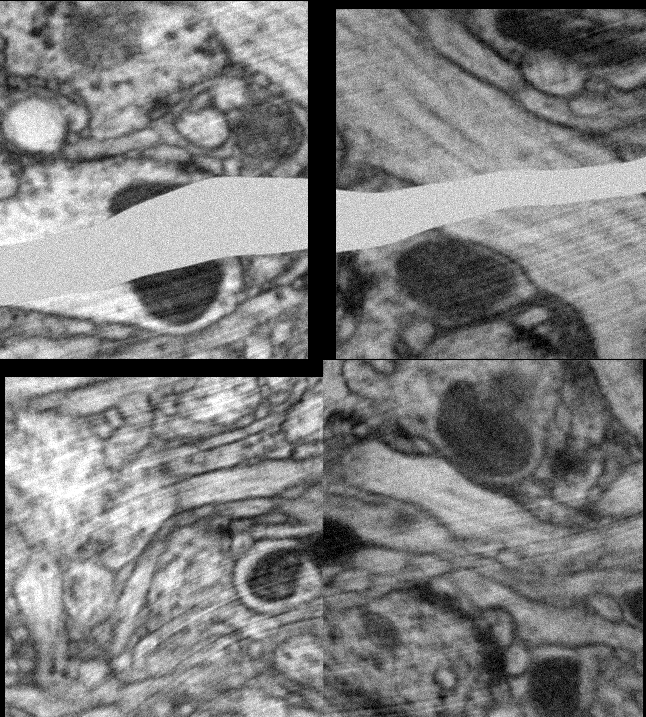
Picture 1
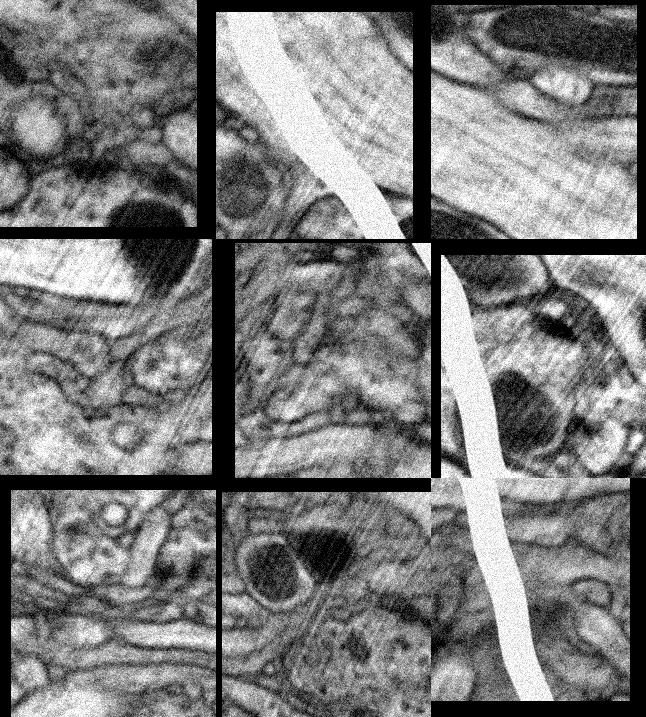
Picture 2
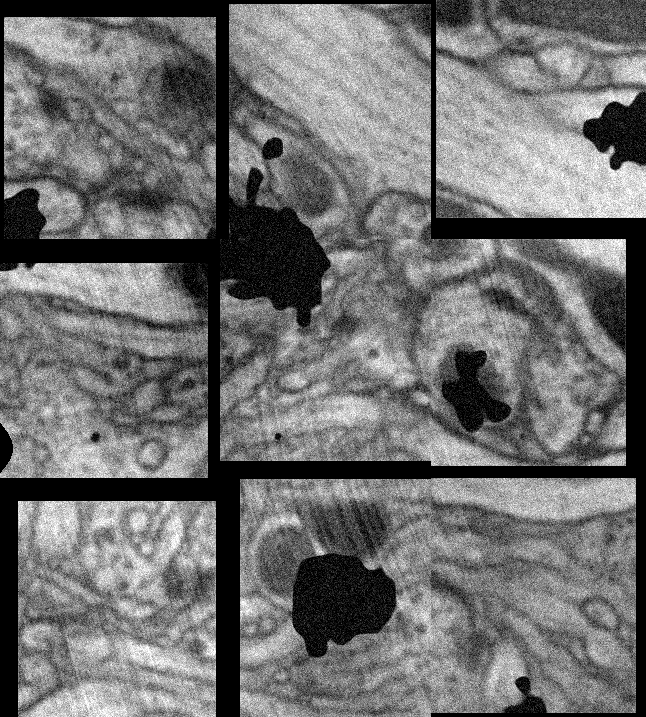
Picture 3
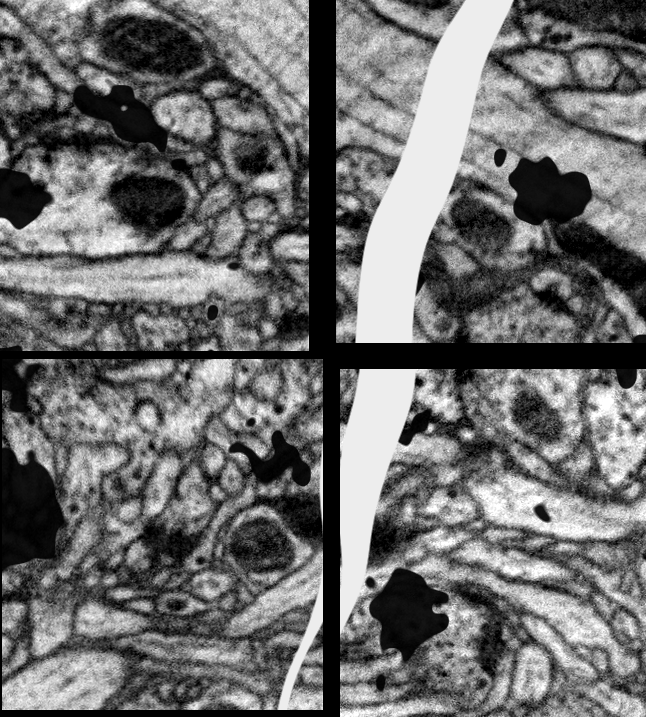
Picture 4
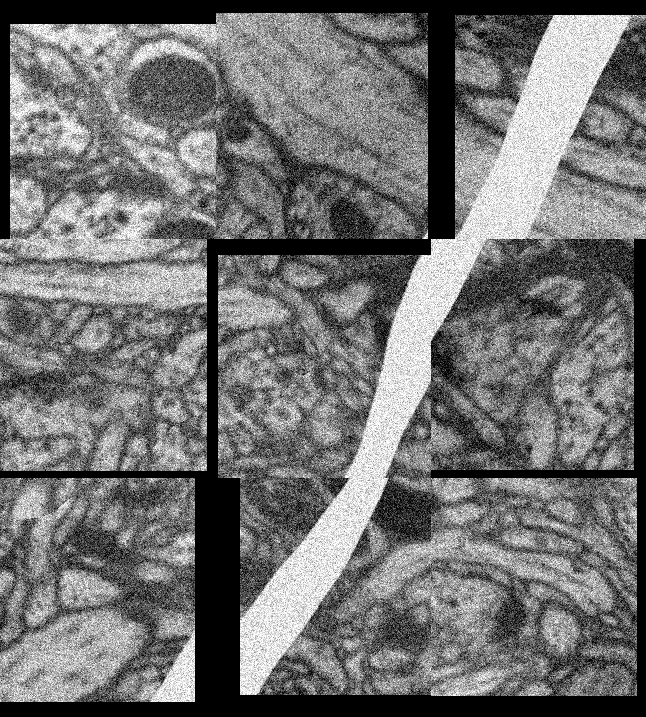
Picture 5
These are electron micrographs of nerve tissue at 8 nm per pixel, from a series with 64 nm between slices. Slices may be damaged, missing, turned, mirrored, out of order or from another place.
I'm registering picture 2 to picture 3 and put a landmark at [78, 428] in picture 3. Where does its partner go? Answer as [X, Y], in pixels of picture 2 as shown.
[43, 411]

